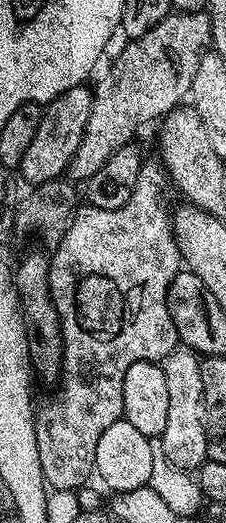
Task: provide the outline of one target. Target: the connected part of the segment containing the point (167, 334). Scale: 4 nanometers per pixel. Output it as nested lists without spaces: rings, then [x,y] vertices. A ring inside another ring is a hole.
[[[143,162],[142,172],[138,174],[138,184],[132,193],[132,197],[120,209],[96,209],[89,205],[82,205],[77,208],[76,214],[70,221],[70,227],[64,233],[60,245],[52,252],[50,261],[50,276],[48,285],[50,286],[50,296],[54,302],[54,308],[58,314],[58,321],[62,324],[62,378],[58,392],[47,401],[43,407],[37,408],[34,416],[34,428],[36,429],[36,453],[40,453],[40,469],[42,478],[47,488],[56,491],[78,491],[81,483],[89,475],[95,474],[96,468],[96,445],[100,445],[100,437],[104,437],[104,432],[111,425],[116,425],[118,419],[123,418],[124,409],[124,373],[136,365],[136,361],[148,361],[158,363],[172,354],[179,346],[176,325],[172,325],[172,317],[168,313],[166,304],[166,294],[170,288],[170,283],[177,277],[184,260],[178,252],[178,242],[174,236],[174,224],[171,212],[166,212],[166,203],[161,199],[162,190],[168,187],[168,176],[166,168],[161,162]]]

